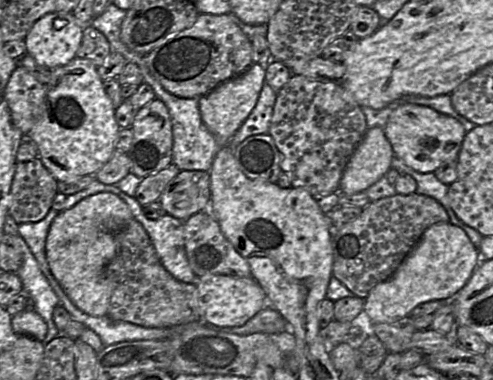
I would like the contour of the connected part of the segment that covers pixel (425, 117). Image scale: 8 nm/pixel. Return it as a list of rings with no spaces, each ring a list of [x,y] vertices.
[[[402,103],[390,114],[384,134],[394,155],[420,173],[434,172],[457,159],[466,131],[456,119],[422,105]]]

